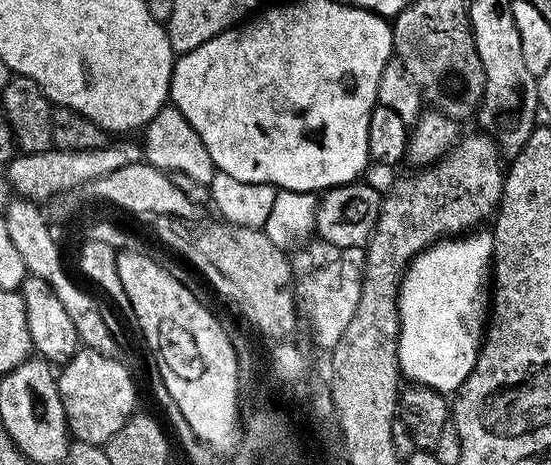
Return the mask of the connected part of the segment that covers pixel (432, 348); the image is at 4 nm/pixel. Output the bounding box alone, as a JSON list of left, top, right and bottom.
[398,229,494,393]

